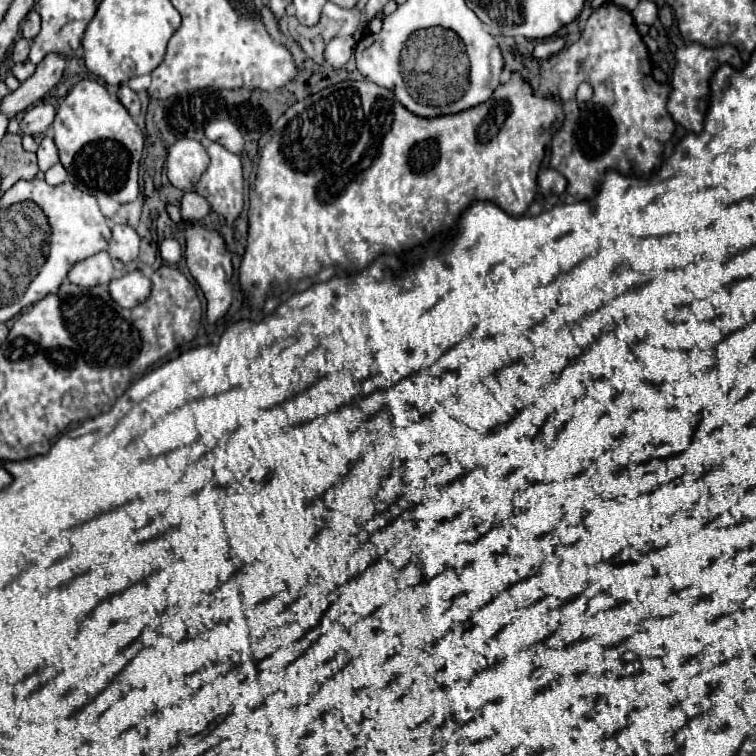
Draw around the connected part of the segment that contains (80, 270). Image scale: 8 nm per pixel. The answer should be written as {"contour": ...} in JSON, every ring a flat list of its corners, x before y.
{"contour":[[98,252,94,256,78,262,68,274,68,280,82,288,104,286,112,278,114,278,114,266,112,266,108,252]]}

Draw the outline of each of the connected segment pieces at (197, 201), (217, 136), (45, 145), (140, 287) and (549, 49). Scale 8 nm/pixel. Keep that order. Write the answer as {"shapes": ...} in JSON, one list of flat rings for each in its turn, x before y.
{"shapes":[[[186,192,182,196,182,200,180,200,180,214,182,214,182,220,186,224,200,222,208,212,210,212,210,206,208,206,206,198,202,198,200,194]],[[214,120,214,122,210,122,204,128,204,134,206,134,208,140,226,146,226,150,230,150,232,154,240,154,242,148,244,148,244,138,242,138,240,130,230,120]],[[44,136,44,140,38,146,36,156,38,156,38,168,42,172,46,172,50,166,54,166,58,162,58,148,56,148,52,136]],[[140,270,128,272,122,278,116,278,110,282,110,296,122,308,134,308,146,302,150,296,150,290,152,290,152,282]],[[548,38,548,40,540,40,540,42,536,42,536,46,534,46,534,52,532,52,532,58,534,60,542,60,542,58,548,58,548,56,552,56,554,52,560,52,562,50,562,46,564,46,564,40,562,38]]]}

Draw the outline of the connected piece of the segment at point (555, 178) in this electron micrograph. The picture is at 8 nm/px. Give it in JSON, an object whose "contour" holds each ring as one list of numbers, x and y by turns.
{"contour":[[544,168,538,172,538,188,544,196,562,194,566,190,566,180,554,168]]}

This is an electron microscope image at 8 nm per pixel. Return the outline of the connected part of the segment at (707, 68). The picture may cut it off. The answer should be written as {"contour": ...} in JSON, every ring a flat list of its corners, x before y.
{"contour":[[688,44,688,46,676,50,676,66,674,66,672,80,670,80,672,92,668,96,668,112,688,132,700,132,702,130,704,116,706,116,706,110,708,110,708,100,706,98,710,98,708,78,710,78,712,70,718,64,724,64,724,62,732,64,734,68,742,68,740,54,734,46,720,46,720,48,704,48,700,44]]}

